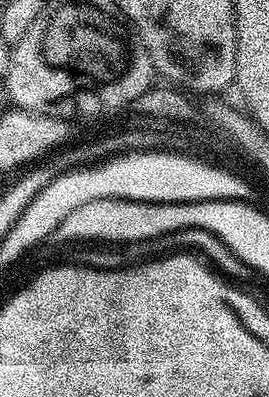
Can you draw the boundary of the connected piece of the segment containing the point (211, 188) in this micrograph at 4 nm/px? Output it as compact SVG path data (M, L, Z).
M127 152L118 154L100 164L82 166L76 172L67 172L58 176L34 198L31 206L27 206L27 210L19 218L19 222L29 224L29 230L31 230L31 224L35 224L35 228L37 228L37 224L45 224L45 226L53 226L57 230L59 226L63 226L67 216L73 212L75 196L77 196L77 200L83 200L85 196L89 196L93 192L101 192L105 188L109 188L111 196L125 194L125 196L133 196L133 198L163 198L163 194L179 192L179 188L183 188L183 190L207 192L209 198L213 198L215 202L221 202L221 204L246 203L250 199L248 186L239 177L232 176L231 173L224 172L225 170L224 167L215 164L206 164L204 160L198 157L181 156L177 152Z

